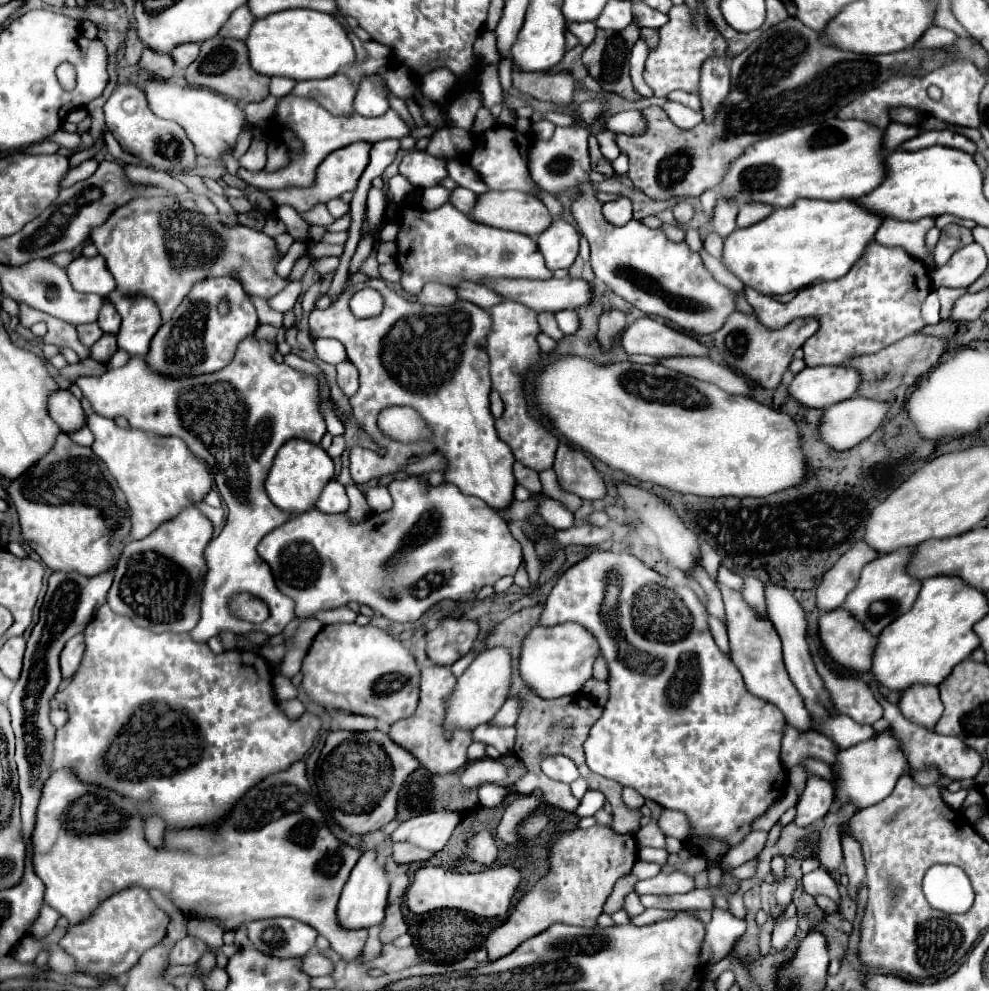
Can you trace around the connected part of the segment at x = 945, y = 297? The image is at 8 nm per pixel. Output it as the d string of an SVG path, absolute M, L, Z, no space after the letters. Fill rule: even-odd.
M937 288L935 292L937 292L939 302L941 302L941 316L945 316L945 314L949 312L949 306L953 306L953 302L961 296L961 288L957 288L957 290L951 290L951 288Z

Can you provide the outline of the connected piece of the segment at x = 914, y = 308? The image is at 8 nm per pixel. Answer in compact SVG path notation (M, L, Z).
M877 242L869 244L865 254L843 278L807 286L787 304L771 300L753 288L745 288L747 302L767 328L781 328L793 318L813 316L819 320L817 334L803 344L807 366L843 364L851 356L879 352L893 342L919 332L925 326L921 304L929 292L931 282L927 268L919 260L909 258L905 250L885 248Z

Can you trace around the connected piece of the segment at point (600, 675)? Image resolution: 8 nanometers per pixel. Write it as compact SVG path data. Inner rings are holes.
M597 658L593 665L593 677L600 681L607 682L609 678L609 669L604 658Z

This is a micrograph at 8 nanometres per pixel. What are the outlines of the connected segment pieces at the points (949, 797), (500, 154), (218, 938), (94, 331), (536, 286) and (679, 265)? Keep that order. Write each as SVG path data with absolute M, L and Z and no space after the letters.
M941 790L941 800L943 800L949 808L953 808L953 810L959 810L959 808L961 808L965 796L967 796L967 790L959 790L959 792Z
M495 126L477 136L475 148L469 154L469 164L481 174L481 178L491 190L521 190L533 194L535 182L529 178L527 150L529 150L527 136L521 136L515 128Z
M189 920L190 922L187 925L188 934L203 940L209 948L211 948L212 952L215 955L217 965L223 969L226 968L228 958L226 958L220 951L220 948L224 944L223 942L223 934L224 931L217 927L214 924L200 924L207 923L196 920Z
M93 322L93 324L81 324L79 328L77 328L77 332L79 332L79 340L87 346L87 348L91 348L99 338L101 338L101 328L97 326L97 322Z
M505 280L491 286L497 294L505 294L507 300L521 302L535 312L559 312L569 306L583 306L591 300L591 288L583 280Z
M585 182L577 186L577 190L577 198L571 202L571 216L575 218L581 234L589 240L589 262L595 276L611 292L645 314L671 320L693 334L713 334L725 324L725 318L735 310L735 294L709 274L697 252L691 252L685 242L671 242L661 228L647 228L635 218L623 226L609 224L601 212L603 204L597 200L593 184Z

